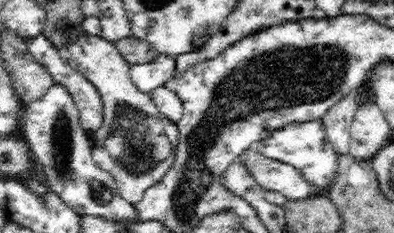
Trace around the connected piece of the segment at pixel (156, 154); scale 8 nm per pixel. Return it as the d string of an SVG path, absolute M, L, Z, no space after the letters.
M91 33L77 37L73 43L60 48L60 52L71 67L77 69L85 79L95 85L102 99L103 124L92 133L94 142L92 157L94 161L99 165L99 168L112 176L116 189L122 194L123 198L133 204L139 202L147 188L159 183L163 176L167 174L167 170L173 166L175 152L177 152L177 146L179 146L177 122L171 121L169 117L159 112L149 94L140 92L131 79L130 65L151 62L159 56L159 52L148 42L135 38L133 35L112 42L105 40L102 36L91 35Z

